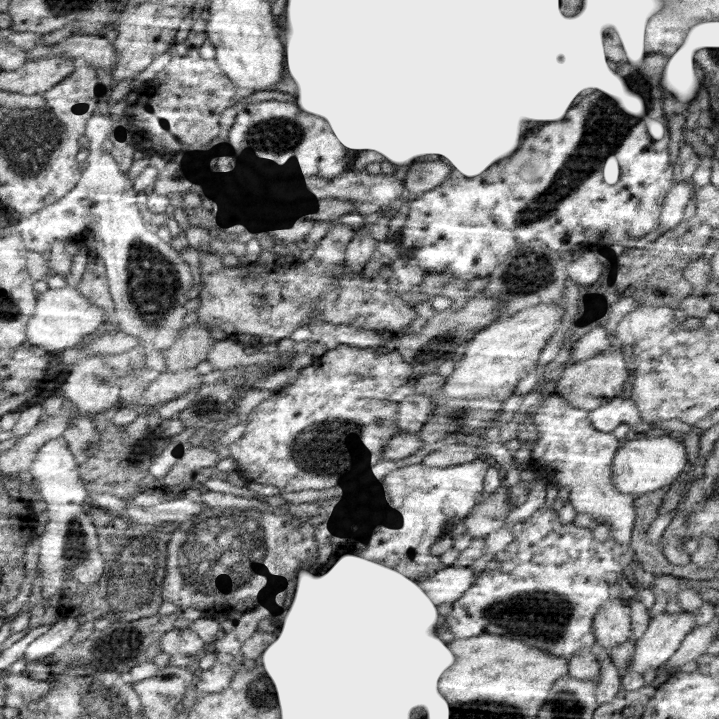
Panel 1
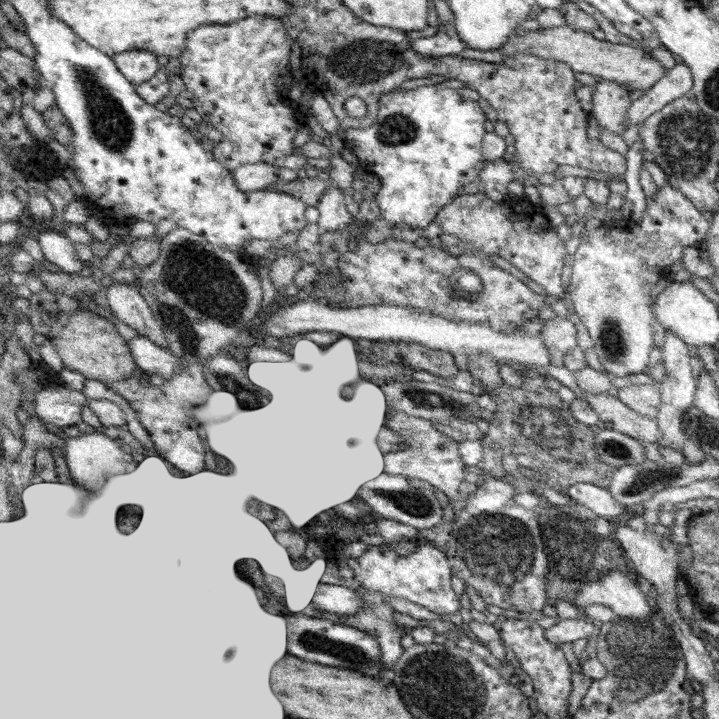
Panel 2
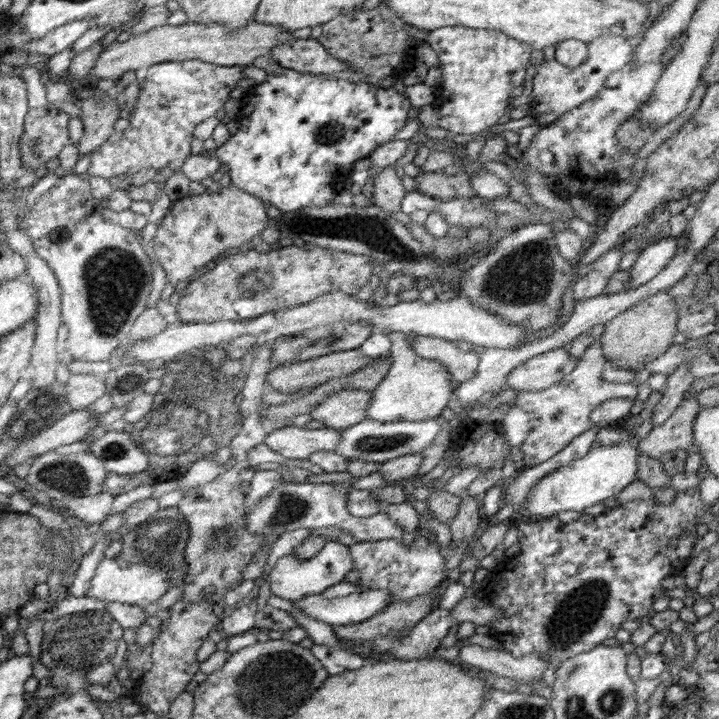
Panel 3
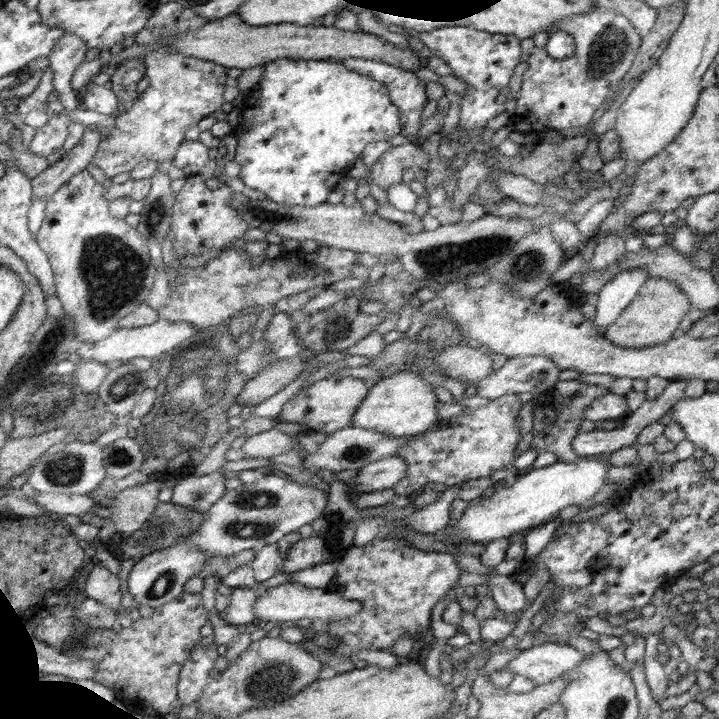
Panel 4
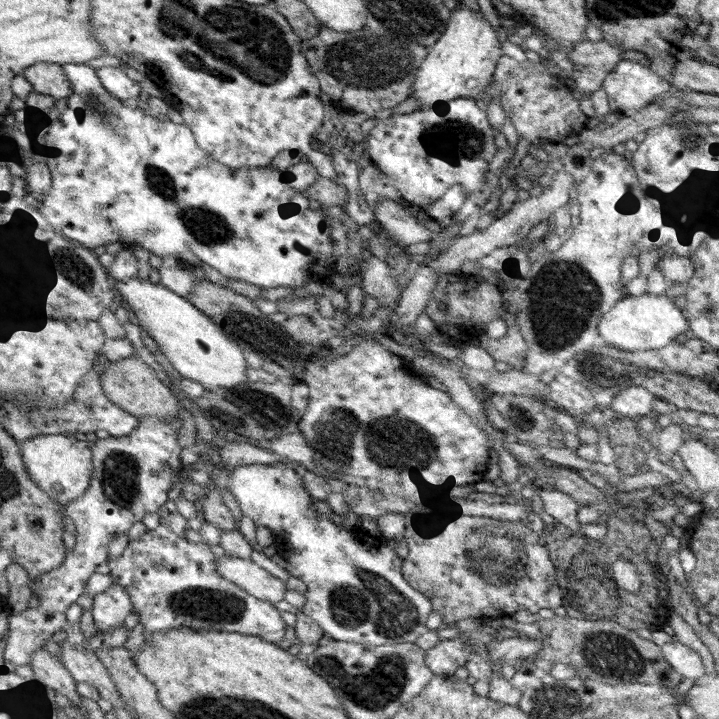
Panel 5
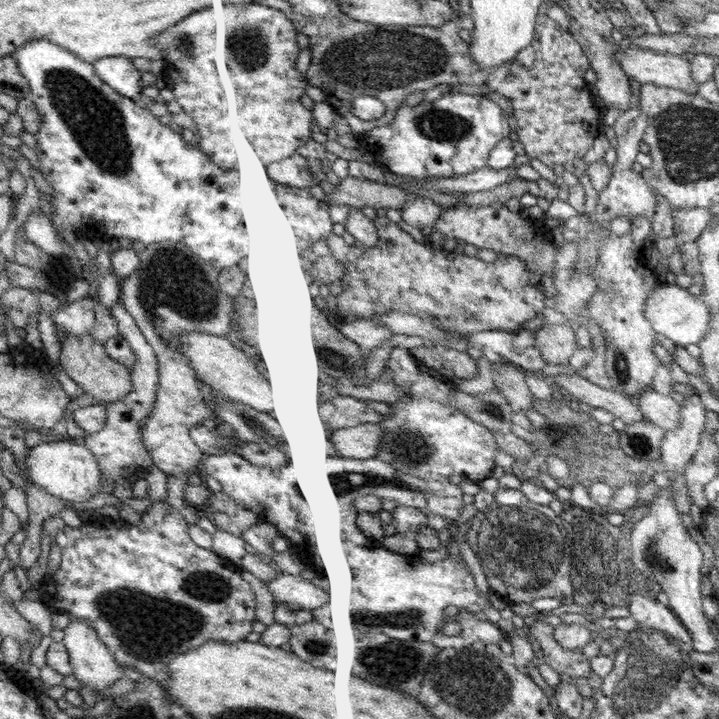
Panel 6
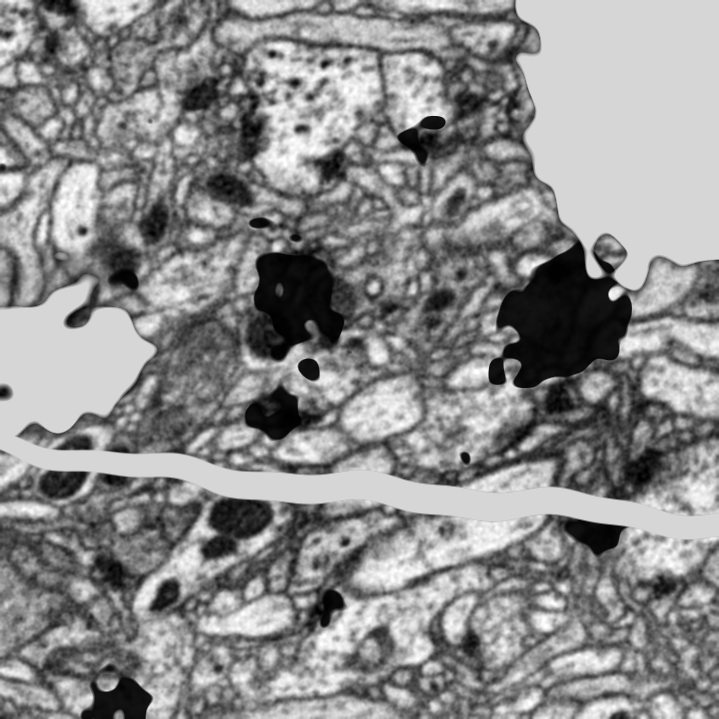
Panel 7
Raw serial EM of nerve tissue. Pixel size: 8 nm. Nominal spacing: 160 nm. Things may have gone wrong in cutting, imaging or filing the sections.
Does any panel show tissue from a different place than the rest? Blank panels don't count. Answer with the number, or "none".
none

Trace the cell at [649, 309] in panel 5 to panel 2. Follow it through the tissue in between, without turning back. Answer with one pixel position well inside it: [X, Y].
[680, 308]

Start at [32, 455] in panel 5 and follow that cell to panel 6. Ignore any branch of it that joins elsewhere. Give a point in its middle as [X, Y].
[63, 469]

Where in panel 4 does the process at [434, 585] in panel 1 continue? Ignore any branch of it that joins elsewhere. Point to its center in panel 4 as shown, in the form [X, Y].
[289, 602]

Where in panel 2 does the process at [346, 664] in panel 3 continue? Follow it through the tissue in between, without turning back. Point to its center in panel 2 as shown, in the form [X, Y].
[423, 577]

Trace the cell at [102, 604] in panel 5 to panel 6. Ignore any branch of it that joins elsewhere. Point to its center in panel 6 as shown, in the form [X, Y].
[92, 665]

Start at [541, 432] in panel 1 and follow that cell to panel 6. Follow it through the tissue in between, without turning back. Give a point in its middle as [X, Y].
[117, 446]

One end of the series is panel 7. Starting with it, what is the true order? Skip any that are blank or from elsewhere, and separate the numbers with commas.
7, 4, 3, 2, 6, 1, 5

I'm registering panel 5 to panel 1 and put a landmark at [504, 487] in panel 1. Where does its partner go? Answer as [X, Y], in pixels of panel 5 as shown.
[214, 487]

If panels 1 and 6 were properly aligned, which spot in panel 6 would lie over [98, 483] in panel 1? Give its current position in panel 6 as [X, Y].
[634, 481]

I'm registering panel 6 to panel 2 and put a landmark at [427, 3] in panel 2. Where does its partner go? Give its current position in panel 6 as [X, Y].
[449, 0]

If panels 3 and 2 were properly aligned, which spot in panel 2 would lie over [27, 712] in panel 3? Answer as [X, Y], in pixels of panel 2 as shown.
[691, 712]

